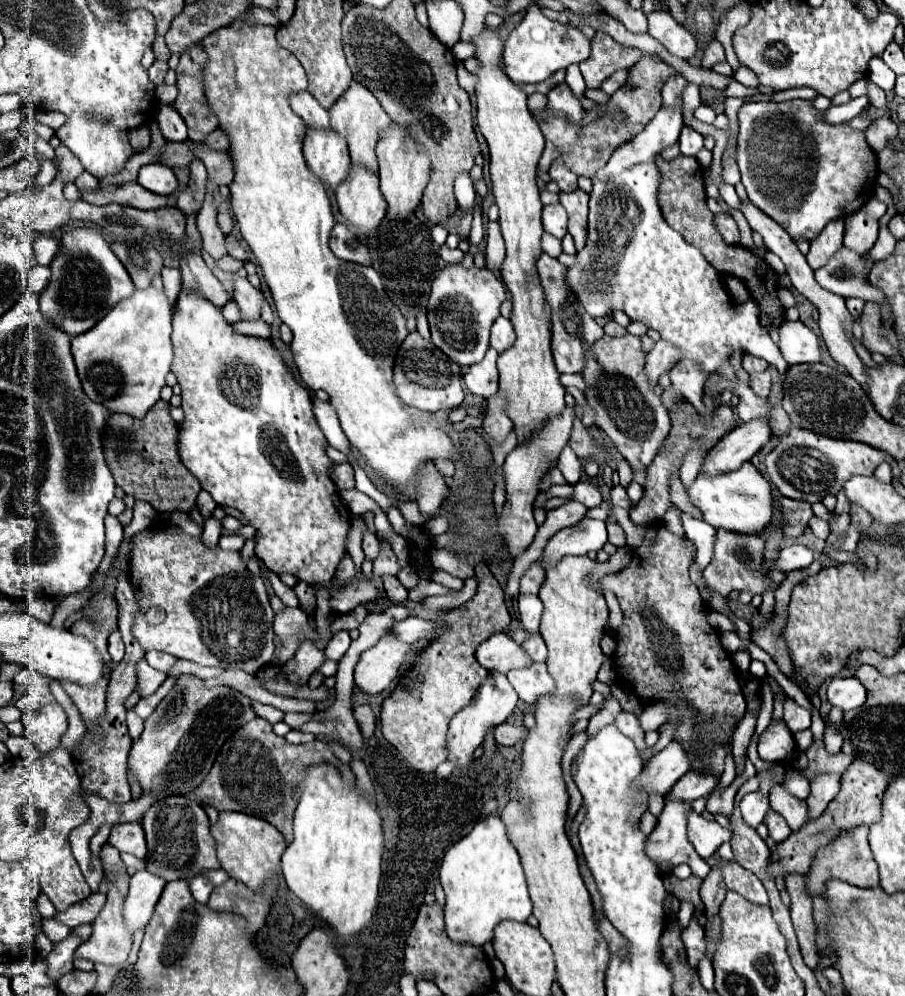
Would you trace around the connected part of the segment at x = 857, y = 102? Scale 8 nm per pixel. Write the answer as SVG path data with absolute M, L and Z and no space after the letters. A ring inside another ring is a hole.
M857 97L857 99L851 99L849 103L845 105L831 105L827 111L825 111L825 121L827 123L845 123L853 117L857 117L861 111L865 111L867 103L863 103L863 97Z

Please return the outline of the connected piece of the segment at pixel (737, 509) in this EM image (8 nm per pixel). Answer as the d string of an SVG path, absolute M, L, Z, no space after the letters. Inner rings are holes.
M747 461L735 471L709 475L699 473L697 479L687 487L689 501L703 513L703 519L713 527L735 529L737 533L759 533L771 519L771 483Z

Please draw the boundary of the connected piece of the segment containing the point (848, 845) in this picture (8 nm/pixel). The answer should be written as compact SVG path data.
M861 825L861 827L855 827L851 831L839 833L829 845L819 849L819 853L815 855L815 859L811 863L811 869L805 877L805 891L811 899L813 897L823 897L825 895L825 883L829 883L831 879L841 879L841 881L845 881L849 885L855 885L855 887L861 887L861 889L879 887L877 863L871 855L867 835L869 835L869 827Z

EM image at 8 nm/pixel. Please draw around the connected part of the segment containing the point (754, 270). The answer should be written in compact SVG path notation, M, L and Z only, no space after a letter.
M661 155L655 157L657 169L661 173L661 183L659 183L659 207L665 217L665 221L683 235L683 239L691 245L695 245L703 257L717 269L725 271L729 275L735 275L749 287L753 299L759 303L761 309L761 323L771 325L783 317L783 307L777 299L777 275L775 271L761 259L755 259L755 255L749 249L737 247L737 245L727 245L719 231L715 229L713 223L713 213L707 207L707 195L705 195L705 185L703 185L703 167L697 163L695 157L675 157L673 161L665 161Z

